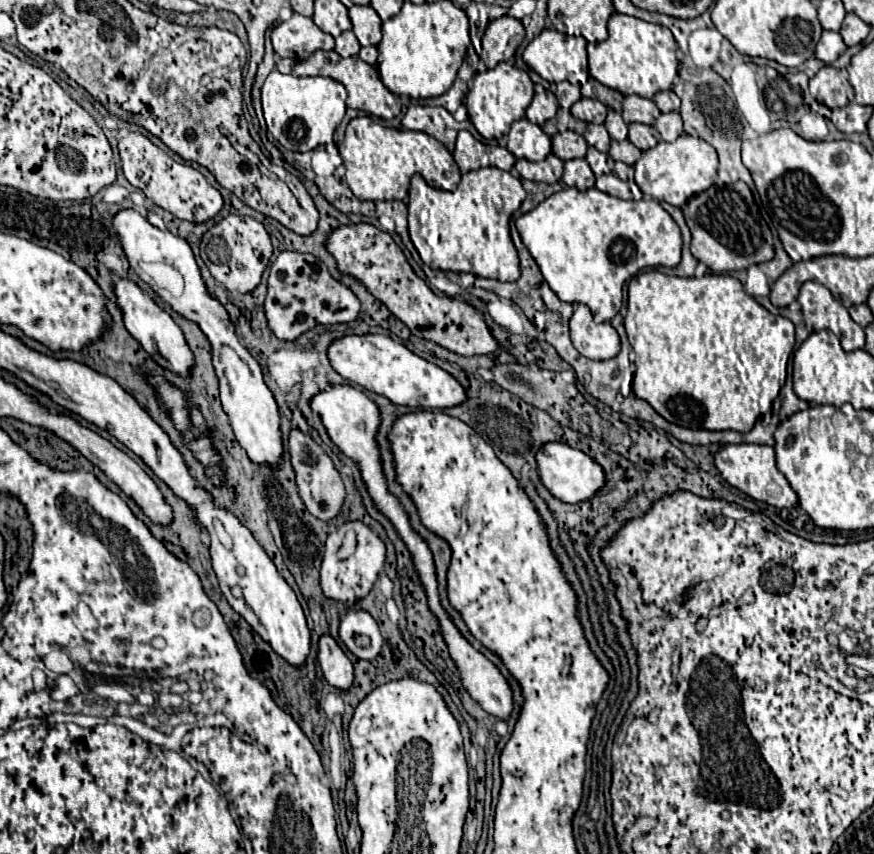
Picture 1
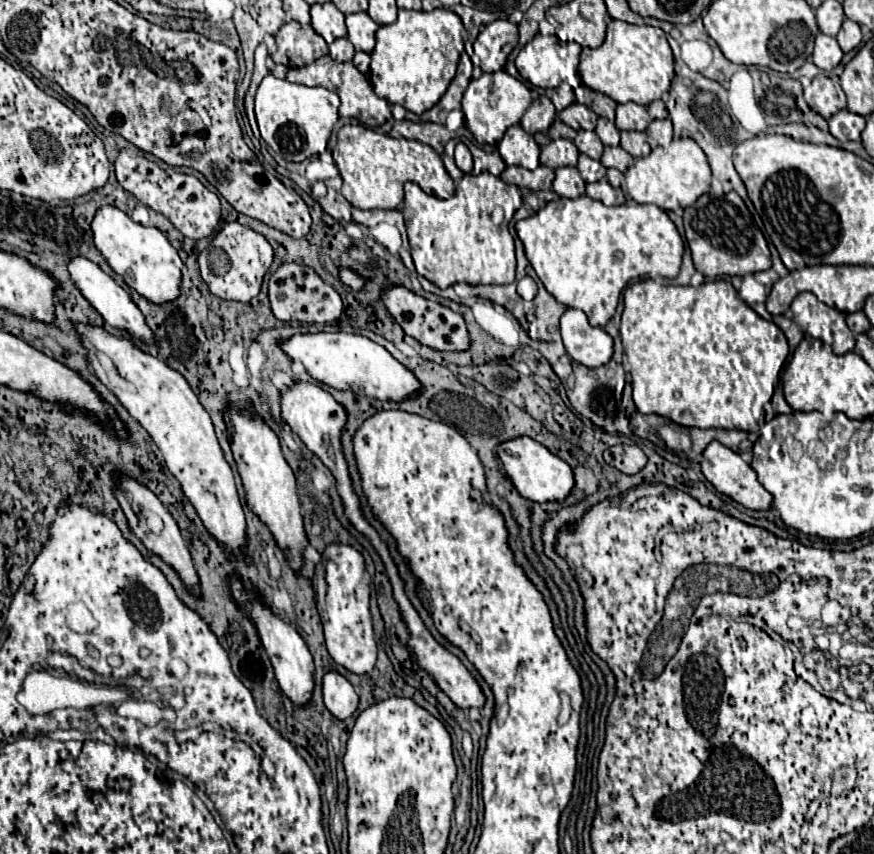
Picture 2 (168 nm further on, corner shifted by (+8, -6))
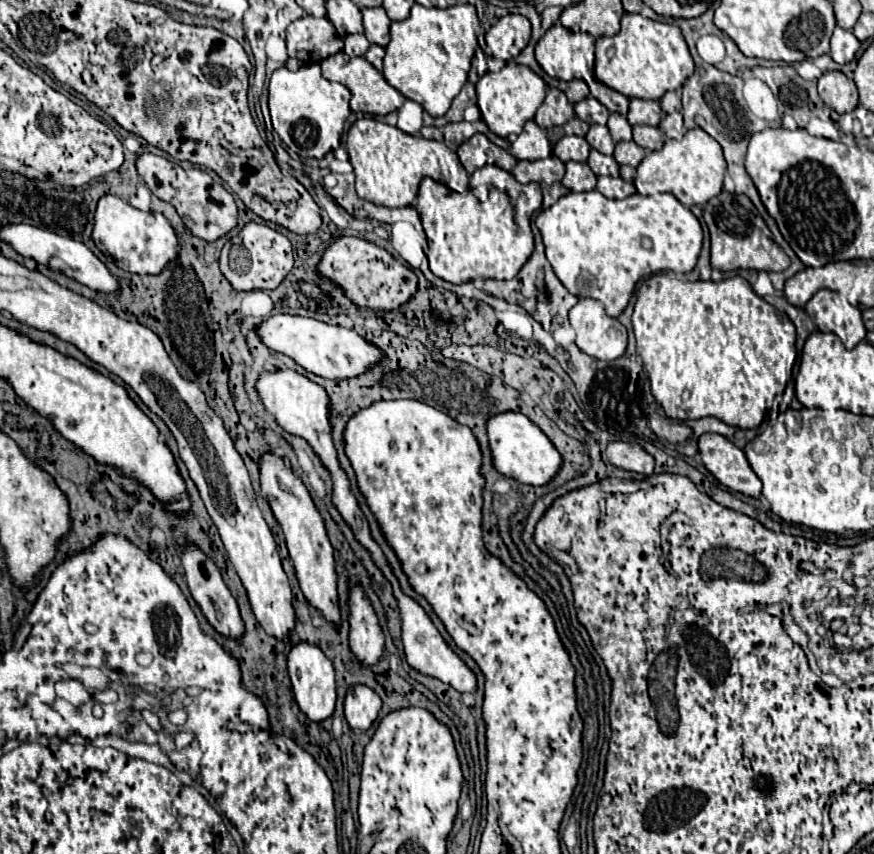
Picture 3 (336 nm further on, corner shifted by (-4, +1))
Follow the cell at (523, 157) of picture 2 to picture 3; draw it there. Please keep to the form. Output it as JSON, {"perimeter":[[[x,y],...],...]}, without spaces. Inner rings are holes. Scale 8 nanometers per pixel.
{"perimeter":[[[527,121],[523,131],[511,143],[509,153],[515,159],[539,161],[539,159],[547,159],[551,155],[551,143],[545,137],[545,131],[535,121]]]}

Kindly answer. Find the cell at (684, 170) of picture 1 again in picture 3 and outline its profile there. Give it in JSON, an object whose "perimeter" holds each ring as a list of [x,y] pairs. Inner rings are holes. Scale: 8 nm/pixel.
{"perimeter":[[[695,127],[687,131],[681,141],[669,139],[665,141],[661,151],[647,153],[637,167],[635,187],[641,195],[649,197],[653,197],[655,193],[671,193],[685,207],[691,207],[691,205],[705,205],[711,197],[719,195],[723,189],[723,175],[725,175],[725,159],[721,145],[703,129]]]}

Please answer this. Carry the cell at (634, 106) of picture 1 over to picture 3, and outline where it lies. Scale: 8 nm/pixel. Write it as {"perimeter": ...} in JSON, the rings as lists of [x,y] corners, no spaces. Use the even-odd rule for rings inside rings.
{"perimeter":[[[631,99],[627,119],[629,119],[631,125],[659,125],[661,107],[659,107],[657,101]]]}

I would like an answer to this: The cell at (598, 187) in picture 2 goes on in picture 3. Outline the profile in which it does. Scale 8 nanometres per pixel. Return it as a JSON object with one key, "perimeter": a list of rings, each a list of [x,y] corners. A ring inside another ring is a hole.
{"perimeter":[[[599,177],[599,181],[597,181],[597,191],[601,191],[605,197],[611,197],[611,199],[625,199],[627,195],[625,195],[623,187],[625,187],[625,181],[621,177],[619,179]]]}

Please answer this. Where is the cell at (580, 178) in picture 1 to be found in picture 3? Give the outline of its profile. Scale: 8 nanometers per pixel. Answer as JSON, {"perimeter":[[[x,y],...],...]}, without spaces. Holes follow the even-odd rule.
{"perimeter":[[[569,161],[567,163],[567,173],[563,177],[563,185],[569,191],[591,191],[597,185],[597,177],[587,163]]]}

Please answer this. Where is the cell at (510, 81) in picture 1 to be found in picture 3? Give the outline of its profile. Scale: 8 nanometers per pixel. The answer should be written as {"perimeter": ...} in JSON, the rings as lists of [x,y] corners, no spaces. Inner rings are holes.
{"perimeter":[[[509,61],[497,73],[485,73],[477,83],[477,105],[481,109],[483,121],[499,137],[509,137],[513,133],[519,135],[523,131],[525,121],[533,119],[545,95],[547,95],[545,81],[539,75],[535,75],[529,67],[517,65],[513,61]]]}

